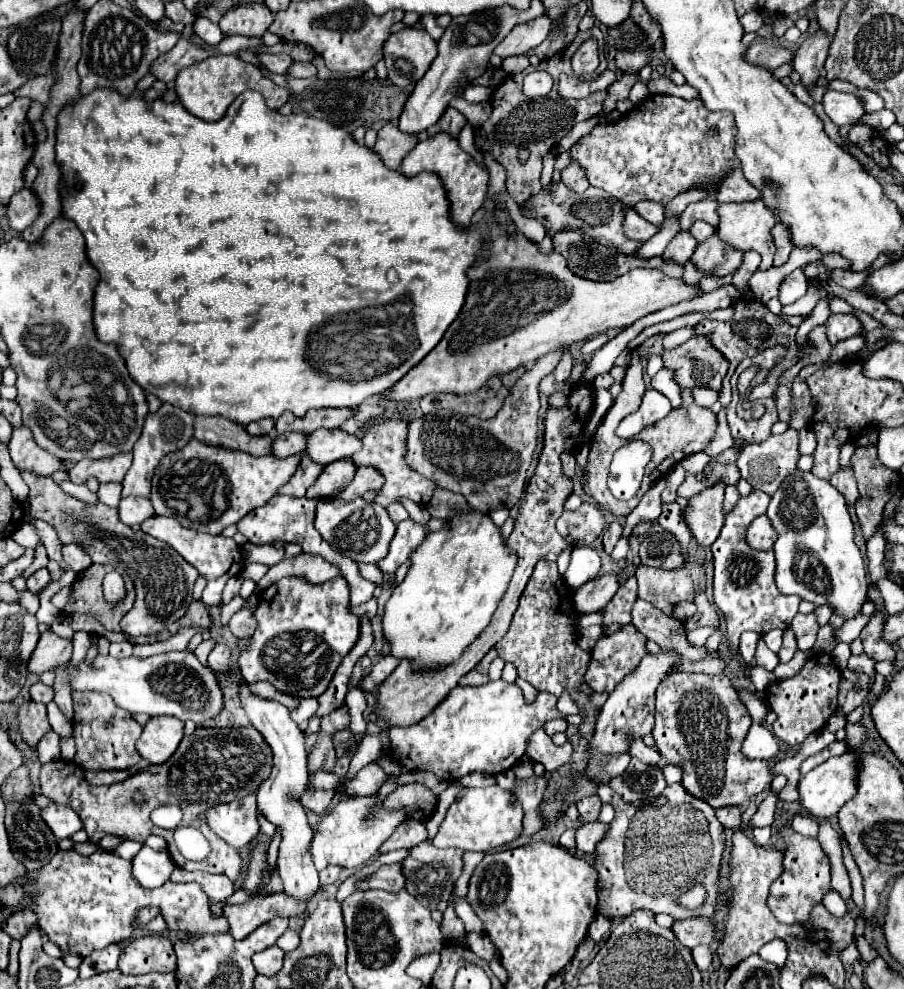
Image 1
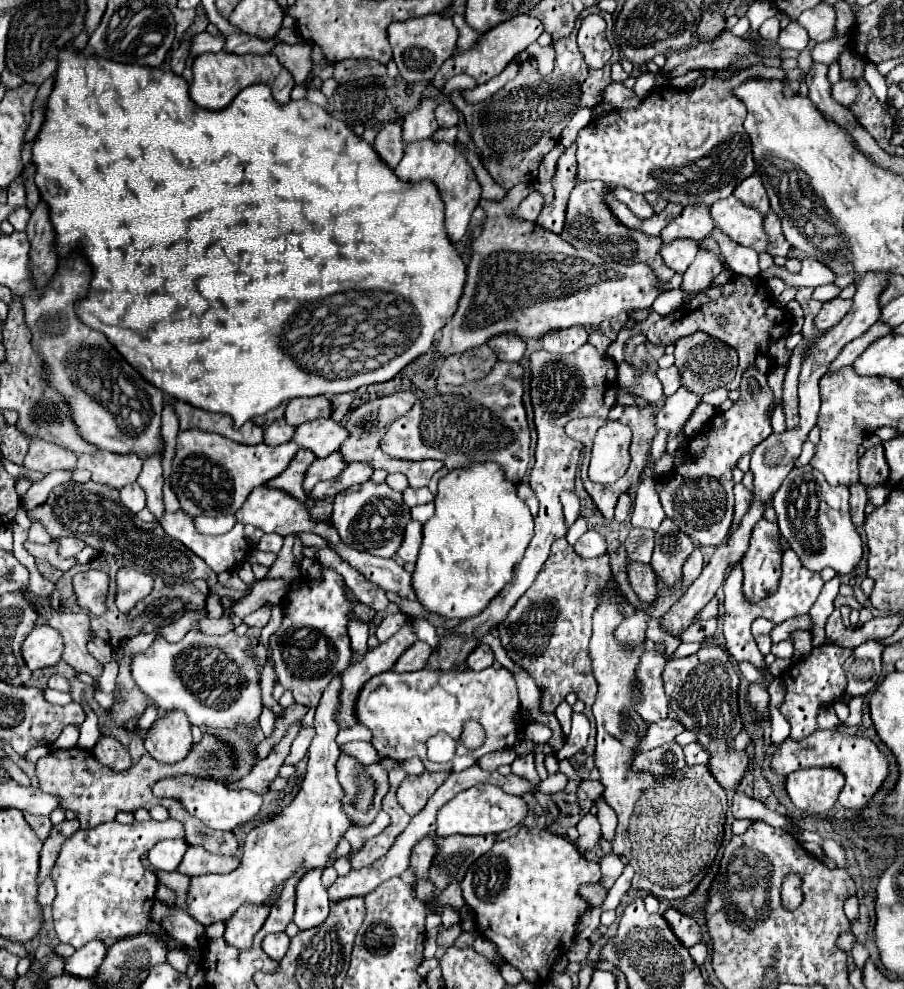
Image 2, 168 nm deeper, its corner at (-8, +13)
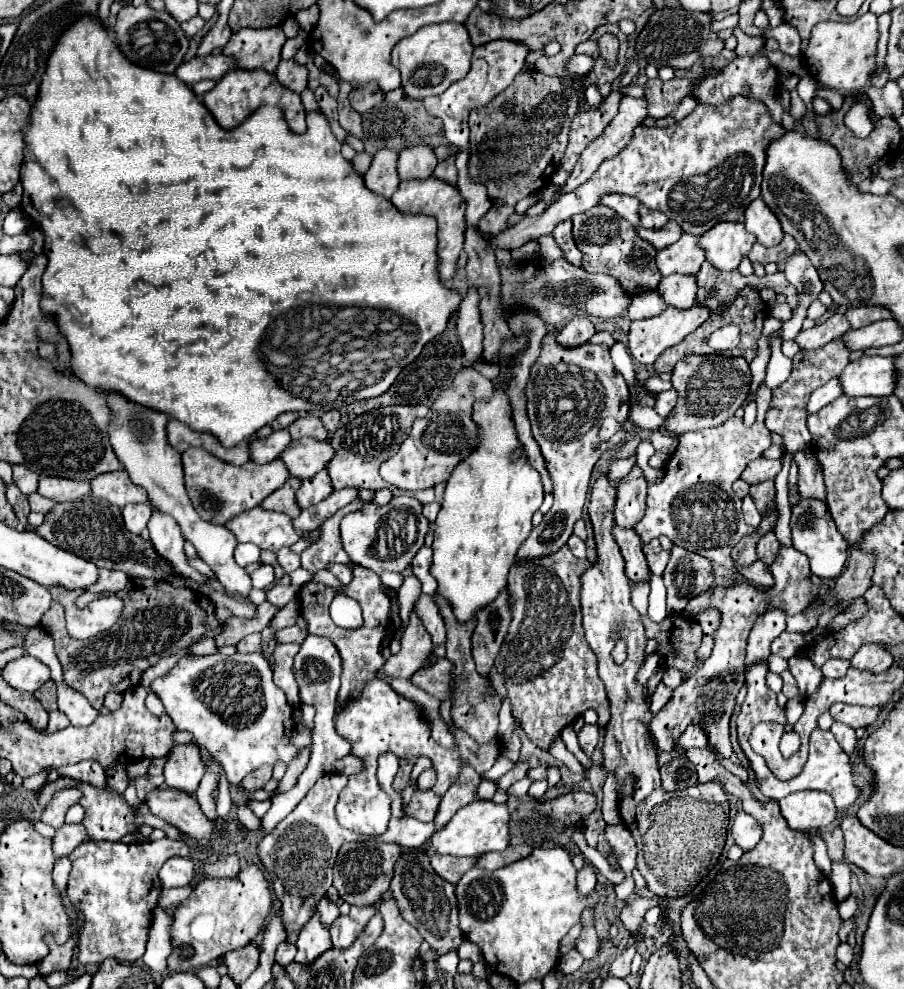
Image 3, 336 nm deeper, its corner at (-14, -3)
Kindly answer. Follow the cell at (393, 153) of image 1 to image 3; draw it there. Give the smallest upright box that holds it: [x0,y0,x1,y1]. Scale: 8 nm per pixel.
[364,150,400,198]

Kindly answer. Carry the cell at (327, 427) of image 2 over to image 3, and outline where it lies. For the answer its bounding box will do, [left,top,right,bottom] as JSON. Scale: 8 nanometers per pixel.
[280,438,336,480]

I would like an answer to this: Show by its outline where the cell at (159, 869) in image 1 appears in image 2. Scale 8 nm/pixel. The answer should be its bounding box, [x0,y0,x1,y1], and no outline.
[148,840,188,872]

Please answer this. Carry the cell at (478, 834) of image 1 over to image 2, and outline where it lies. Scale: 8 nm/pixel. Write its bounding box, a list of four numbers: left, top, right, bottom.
[436,784,526,838]

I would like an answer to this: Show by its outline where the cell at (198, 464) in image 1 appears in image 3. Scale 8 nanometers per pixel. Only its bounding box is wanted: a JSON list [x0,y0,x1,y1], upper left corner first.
[182,448,290,526]

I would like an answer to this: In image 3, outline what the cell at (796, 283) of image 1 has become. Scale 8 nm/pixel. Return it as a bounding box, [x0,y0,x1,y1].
[784,252,822,318]

